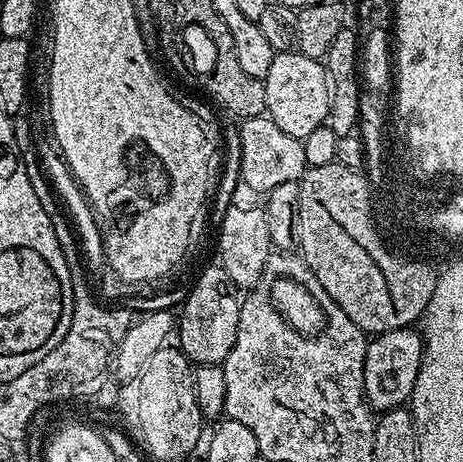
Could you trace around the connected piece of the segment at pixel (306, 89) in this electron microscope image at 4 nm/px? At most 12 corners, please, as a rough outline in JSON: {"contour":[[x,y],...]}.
{"contour":[[276,53],[266,117],[294,138],[324,125],[331,107],[326,65]]}

